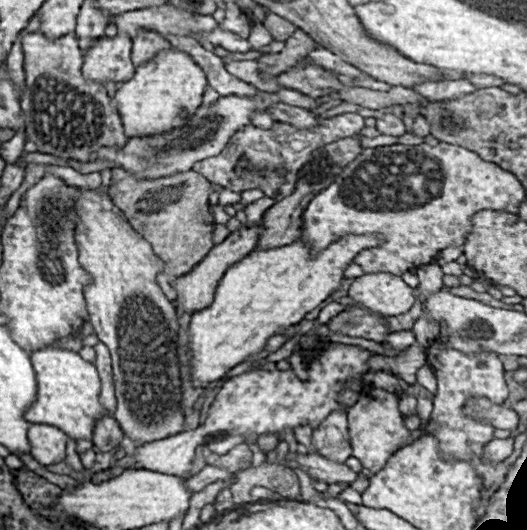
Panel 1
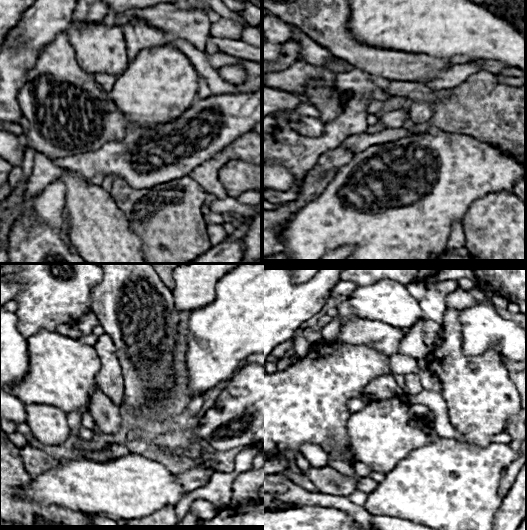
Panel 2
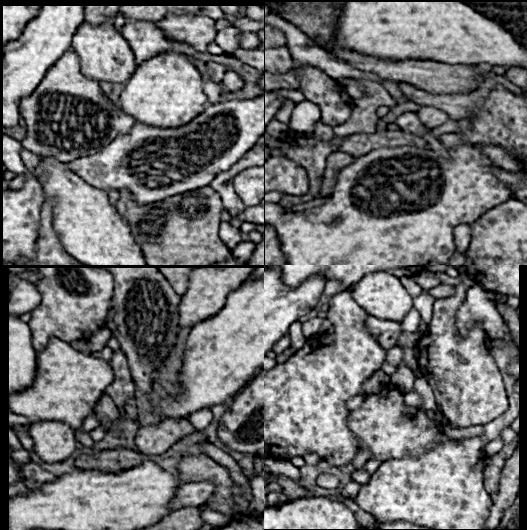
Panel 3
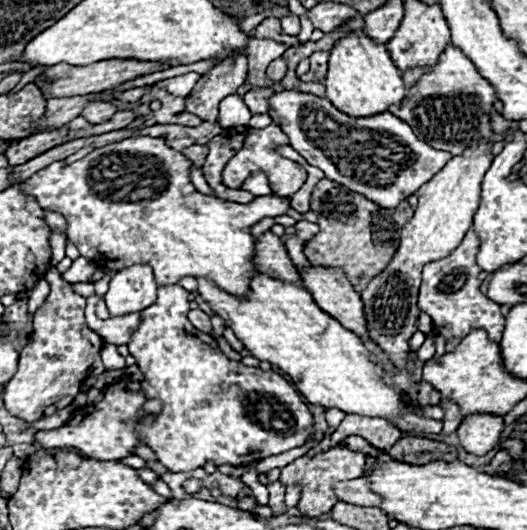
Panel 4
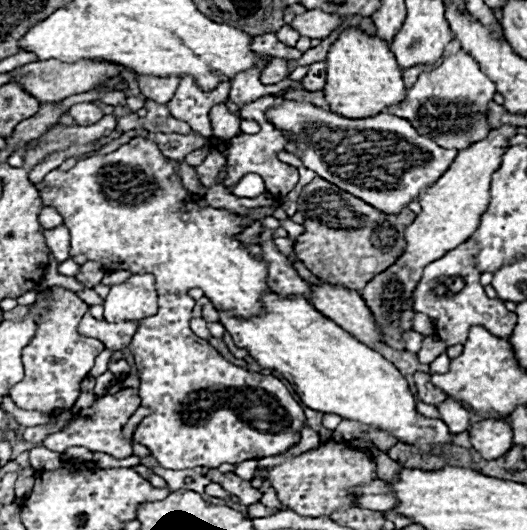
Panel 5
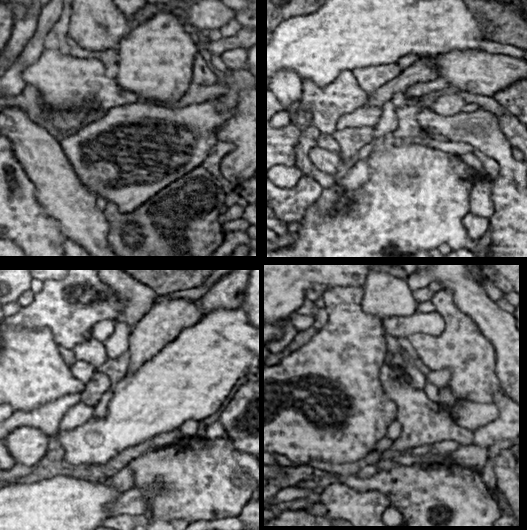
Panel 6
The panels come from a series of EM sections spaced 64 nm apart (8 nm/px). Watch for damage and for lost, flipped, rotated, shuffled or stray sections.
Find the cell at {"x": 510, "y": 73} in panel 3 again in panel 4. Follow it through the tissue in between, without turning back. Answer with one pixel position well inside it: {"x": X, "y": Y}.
{"x": 8, "y": 83}

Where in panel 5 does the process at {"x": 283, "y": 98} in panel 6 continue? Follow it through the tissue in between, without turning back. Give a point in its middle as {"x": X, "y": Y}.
{"x": 244, "y": 89}

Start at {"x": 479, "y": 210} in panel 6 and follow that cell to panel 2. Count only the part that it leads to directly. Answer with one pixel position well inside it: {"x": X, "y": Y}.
{"x": 458, "y": 238}

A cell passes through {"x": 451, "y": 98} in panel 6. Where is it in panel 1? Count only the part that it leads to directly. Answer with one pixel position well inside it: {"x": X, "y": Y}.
{"x": 421, "y": 127}

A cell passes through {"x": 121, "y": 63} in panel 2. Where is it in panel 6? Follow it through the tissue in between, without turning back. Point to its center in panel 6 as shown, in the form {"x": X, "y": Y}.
{"x": 97, "y": 24}

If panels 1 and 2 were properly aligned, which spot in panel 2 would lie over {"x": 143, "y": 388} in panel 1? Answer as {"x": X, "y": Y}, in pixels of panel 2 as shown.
{"x": 148, "y": 377}

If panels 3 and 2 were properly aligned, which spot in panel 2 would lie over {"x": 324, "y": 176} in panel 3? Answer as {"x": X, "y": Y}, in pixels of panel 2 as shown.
{"x": 316, "y": 175}

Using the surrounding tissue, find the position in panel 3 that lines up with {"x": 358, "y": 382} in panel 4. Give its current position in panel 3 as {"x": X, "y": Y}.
{"x": 178, "y": 386}

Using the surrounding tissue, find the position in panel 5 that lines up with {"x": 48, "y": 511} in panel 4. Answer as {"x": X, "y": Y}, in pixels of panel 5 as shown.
{"x": 62, "y": 515}

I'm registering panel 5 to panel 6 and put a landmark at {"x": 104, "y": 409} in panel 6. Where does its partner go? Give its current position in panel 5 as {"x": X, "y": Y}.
{"x": 417, "y": 405}

